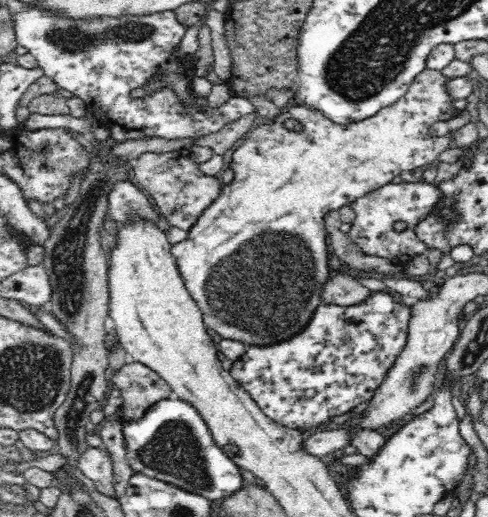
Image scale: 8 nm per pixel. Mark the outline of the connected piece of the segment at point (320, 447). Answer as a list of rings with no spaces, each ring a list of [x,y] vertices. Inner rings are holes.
[[[351,428],[331,431],[317,430],[307,433],[300,447],[308,453],[321,459],[324,455],[336,453],[348,444]]]

